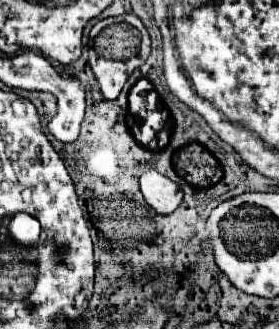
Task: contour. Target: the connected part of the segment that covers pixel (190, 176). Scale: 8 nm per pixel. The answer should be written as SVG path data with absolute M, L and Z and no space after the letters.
M193 142L183 146L173 154L173 166L181 178L185 178L195 188L215 186L223 178L221 164L217 166L217 158L201 144Z

